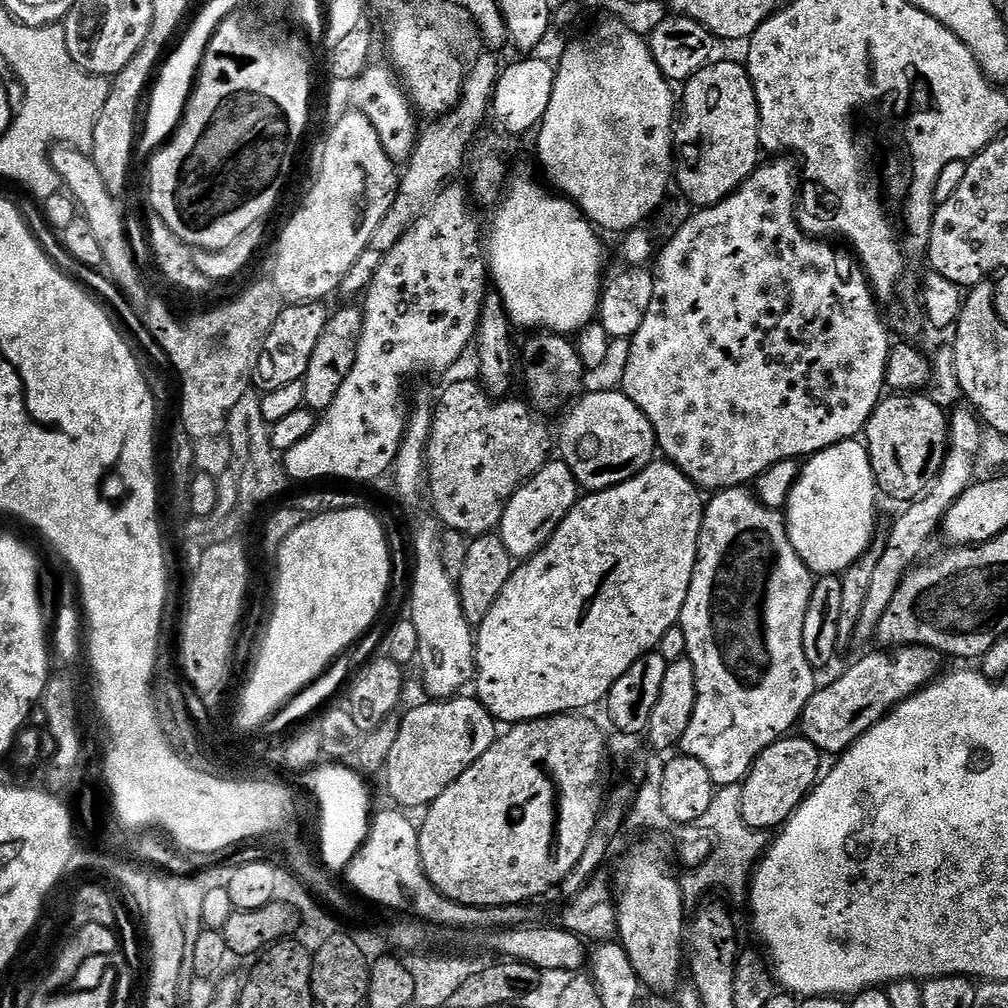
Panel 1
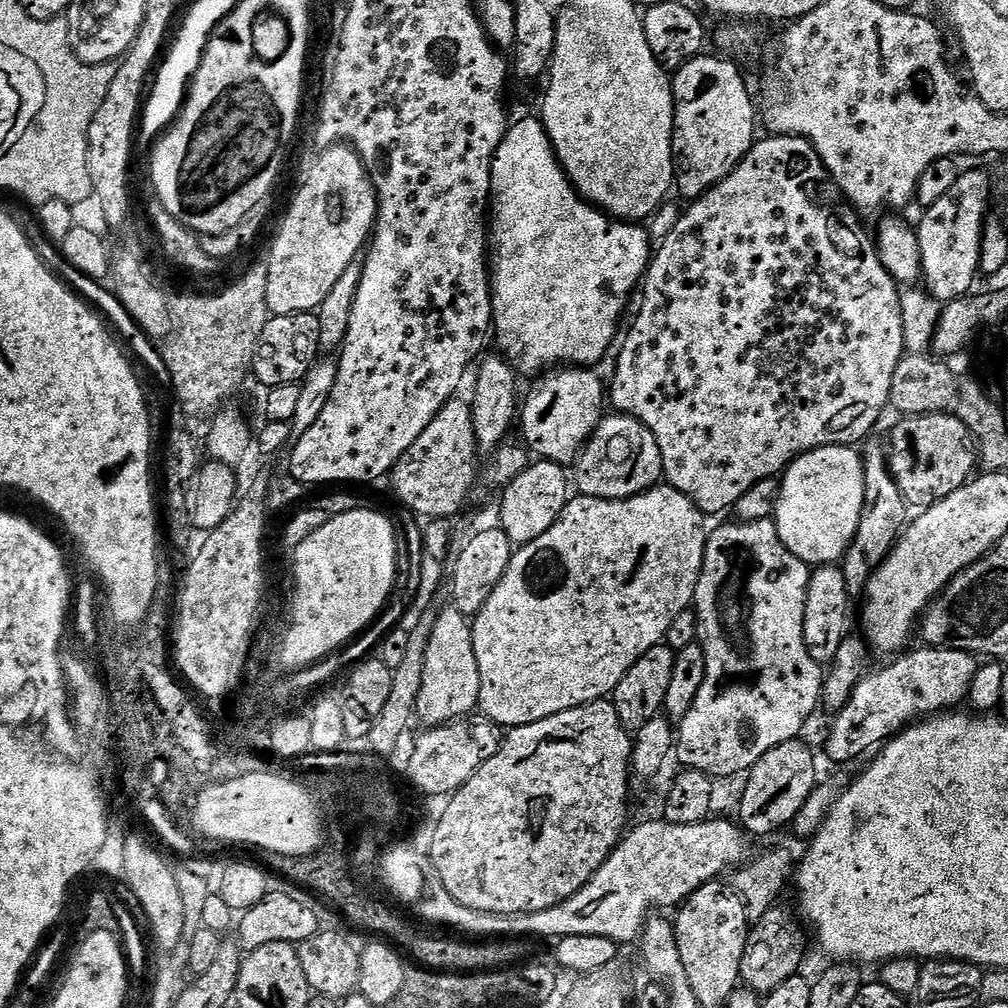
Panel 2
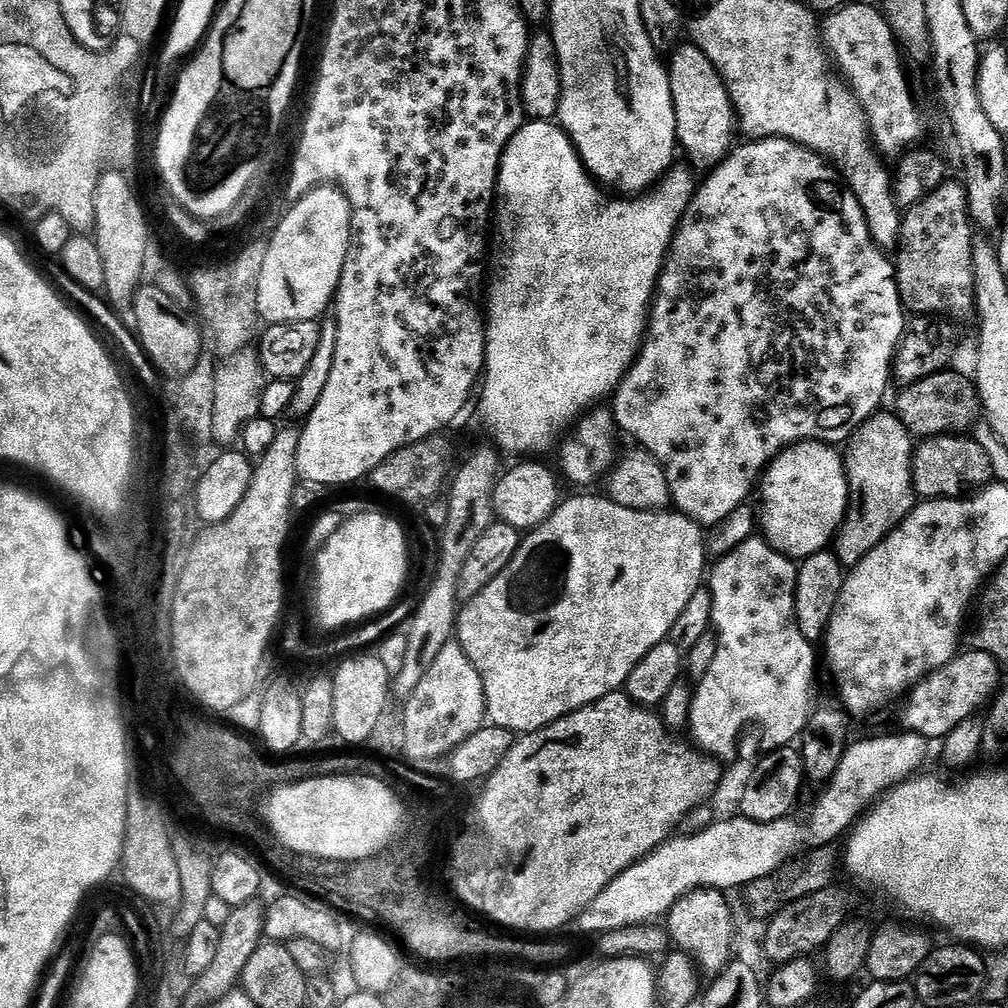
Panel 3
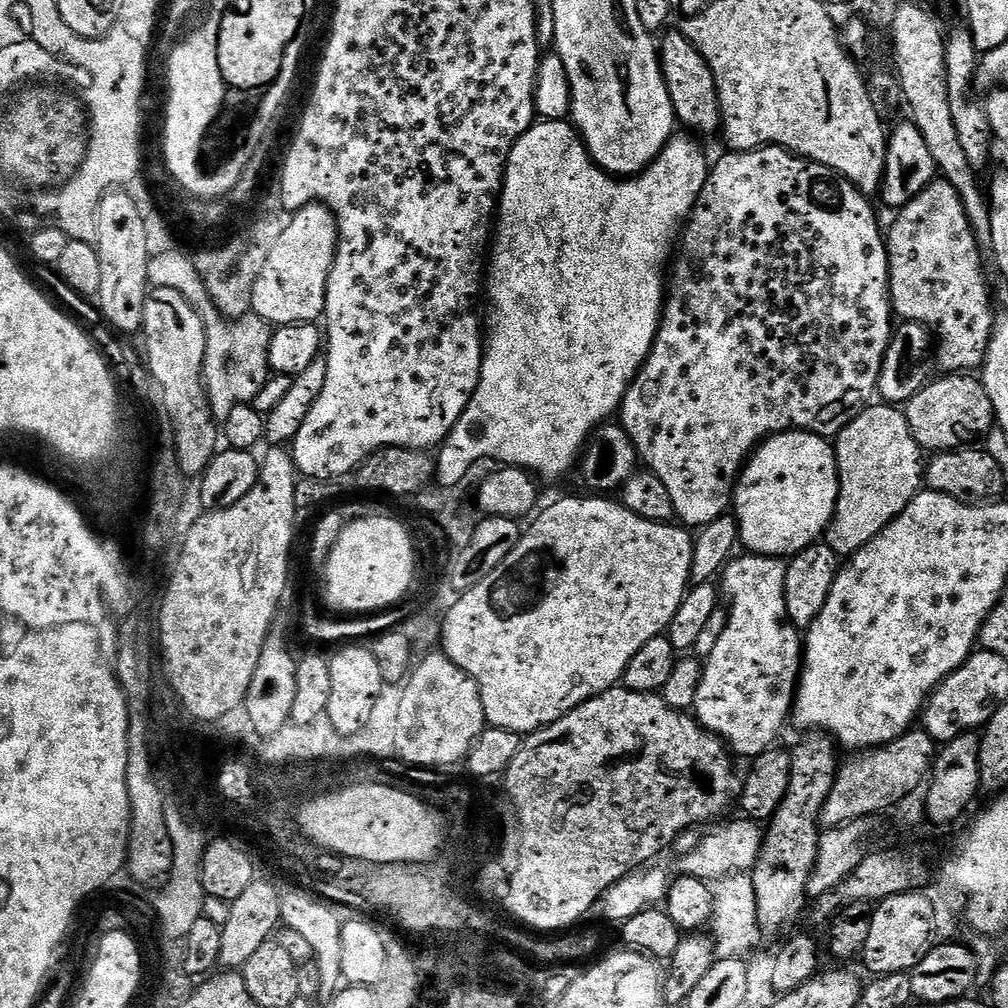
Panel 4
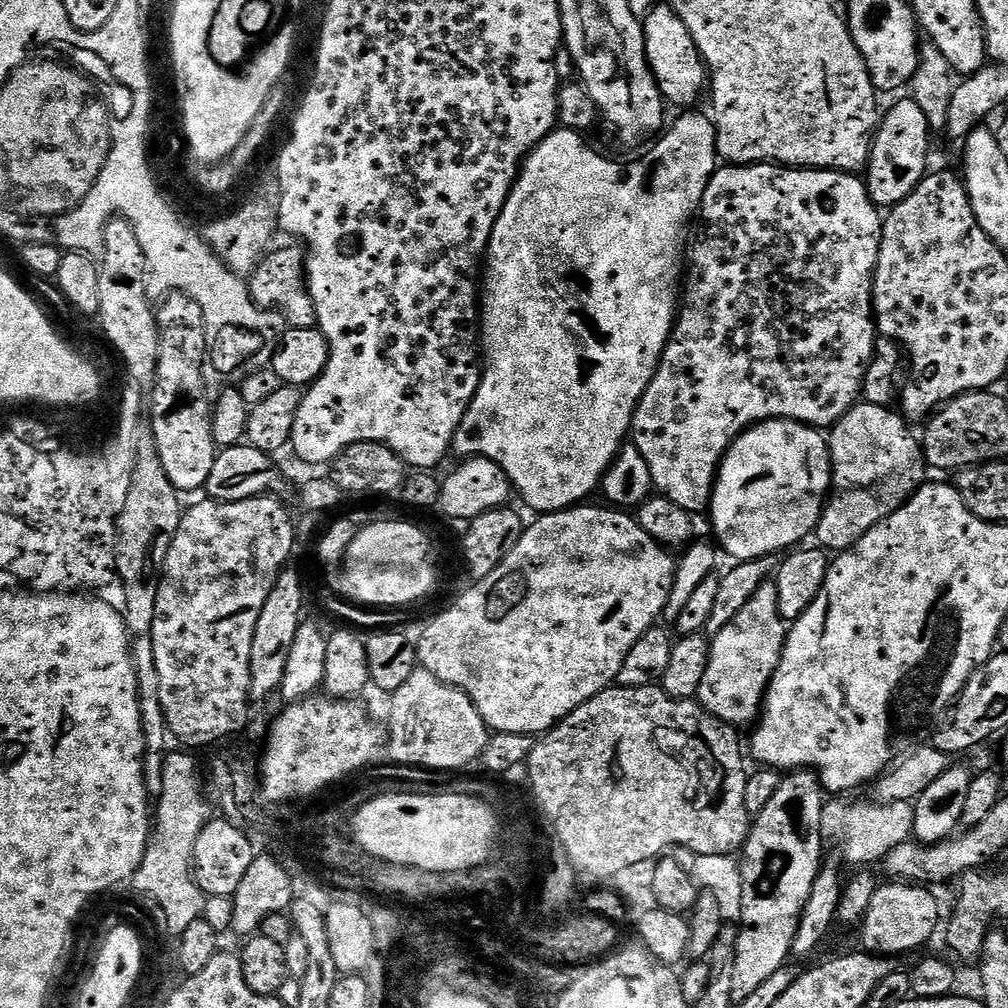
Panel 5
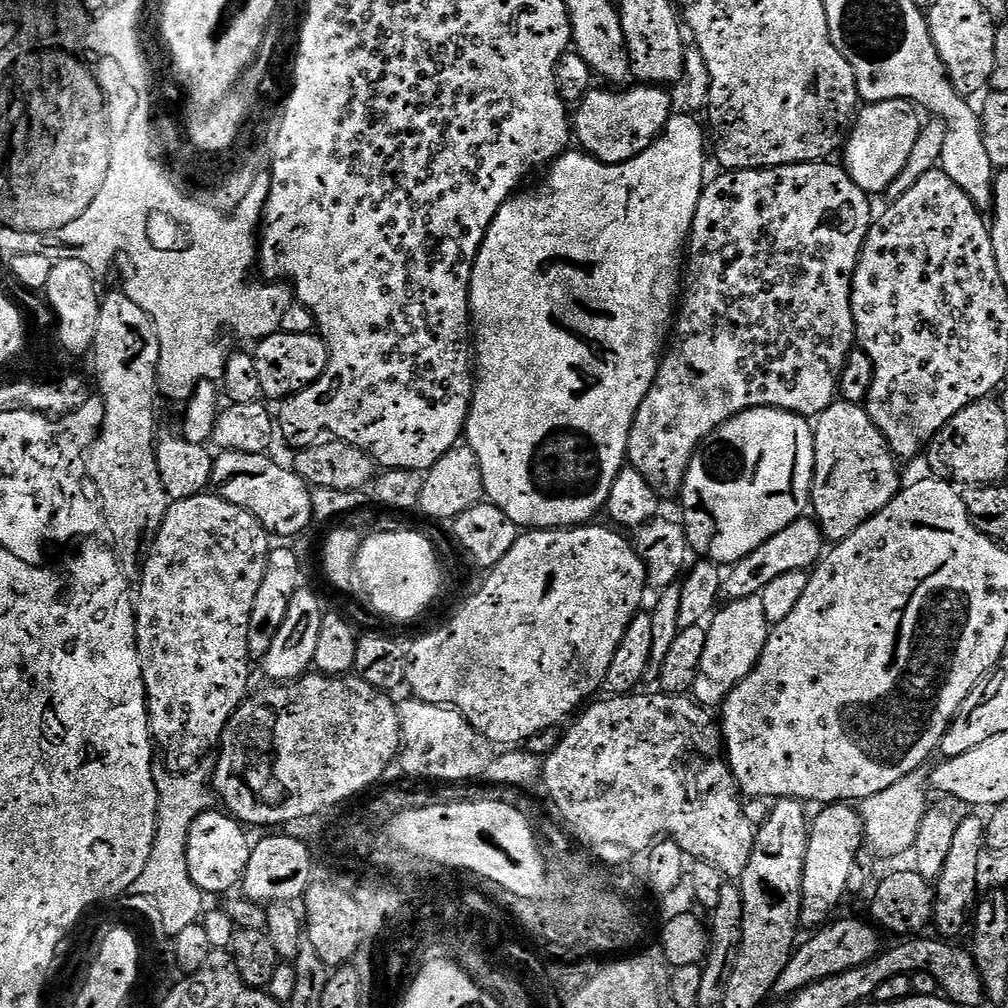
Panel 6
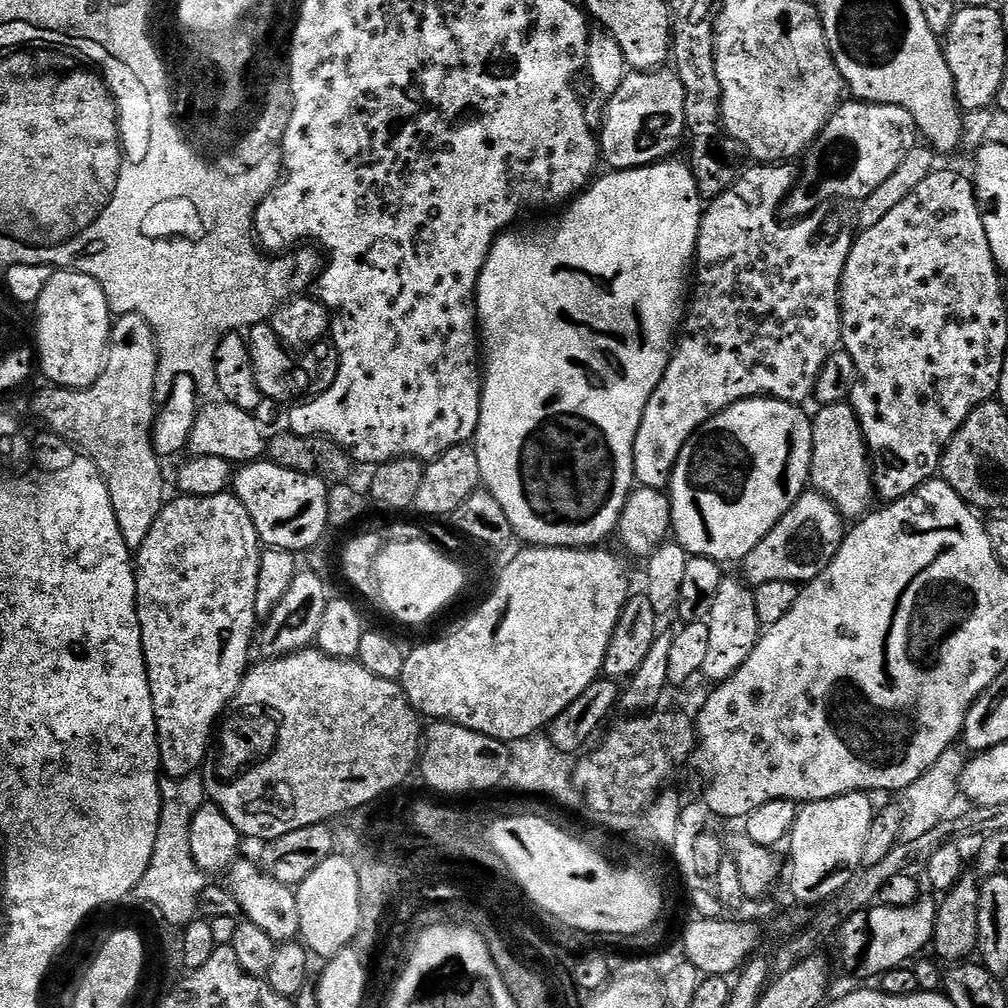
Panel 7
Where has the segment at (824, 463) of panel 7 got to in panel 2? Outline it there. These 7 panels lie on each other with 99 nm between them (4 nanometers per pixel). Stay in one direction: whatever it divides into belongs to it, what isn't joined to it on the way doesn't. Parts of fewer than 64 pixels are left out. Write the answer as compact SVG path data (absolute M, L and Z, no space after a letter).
M872 444L863 449L864 462L864 505L862 518L858 518L858 530L844 555L842 567L849 597L856 598L868 586L868 579L875 574L878 566L890 554L890 550L904 533L910 523L910 505L904 501L904 495L898 490L892 472L888 468L888 454L883 447Z

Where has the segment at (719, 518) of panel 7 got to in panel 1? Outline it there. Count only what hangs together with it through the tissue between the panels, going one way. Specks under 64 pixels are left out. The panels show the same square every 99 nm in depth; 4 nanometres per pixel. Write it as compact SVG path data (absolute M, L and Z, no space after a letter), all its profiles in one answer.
M859 439L843 440L803 461L800 477L788 499L786 523L788 537L802 562L817 577L842 574L872 544L876 532L876 475L868 457L867 447Z

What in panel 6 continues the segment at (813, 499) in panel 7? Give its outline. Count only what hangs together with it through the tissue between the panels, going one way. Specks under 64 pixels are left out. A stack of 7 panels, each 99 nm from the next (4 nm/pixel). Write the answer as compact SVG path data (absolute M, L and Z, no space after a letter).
M812 518L796 520L790 526L786 526L786 530L774 534L774 538L762 542L758 550L746 554L746 558L727 569L724 585L720 588L721 597L729 601L758 596L763 588L770 586L770 582L774 582L774 578L779 578L781 574L790 574L794 570L808 572L815 568L825 552L826 541L820 532L819 523Z

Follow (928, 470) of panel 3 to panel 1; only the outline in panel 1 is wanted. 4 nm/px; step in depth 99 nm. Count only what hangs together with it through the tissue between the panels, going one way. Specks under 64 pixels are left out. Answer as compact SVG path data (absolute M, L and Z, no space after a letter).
M888 394L870 414L862 433L876 475L876 487L892 500L920 499L942 470L948 453L949 413L926 394Z

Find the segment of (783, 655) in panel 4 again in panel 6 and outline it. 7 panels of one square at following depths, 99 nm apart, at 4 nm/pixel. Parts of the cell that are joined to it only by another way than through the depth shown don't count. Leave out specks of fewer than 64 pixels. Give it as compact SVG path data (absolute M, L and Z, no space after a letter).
M758 595L727 601L711 617L706 629L708 634L706 648L702 653L697 680L690 692L697 704L712 710L723 705L725 698L734 690L734 686L738 686L738 682L742 682L754 670L768 641L770 625L766 618L766 609L762 606L762 598Z

